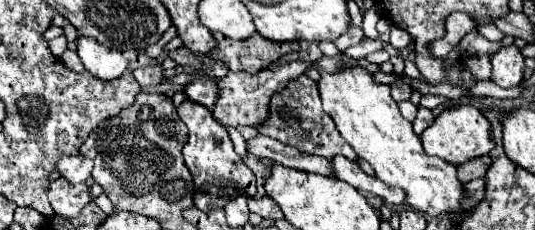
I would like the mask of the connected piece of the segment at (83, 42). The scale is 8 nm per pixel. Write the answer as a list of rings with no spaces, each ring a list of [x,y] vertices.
[[[78,37],[76,45],[78,45],[76,53],[84,63],[86,71],[90,71],[98,79],[106,79],[106,81],[118,79],[128,69],[128,61],[116,49],[110,49],[86,37]]]

